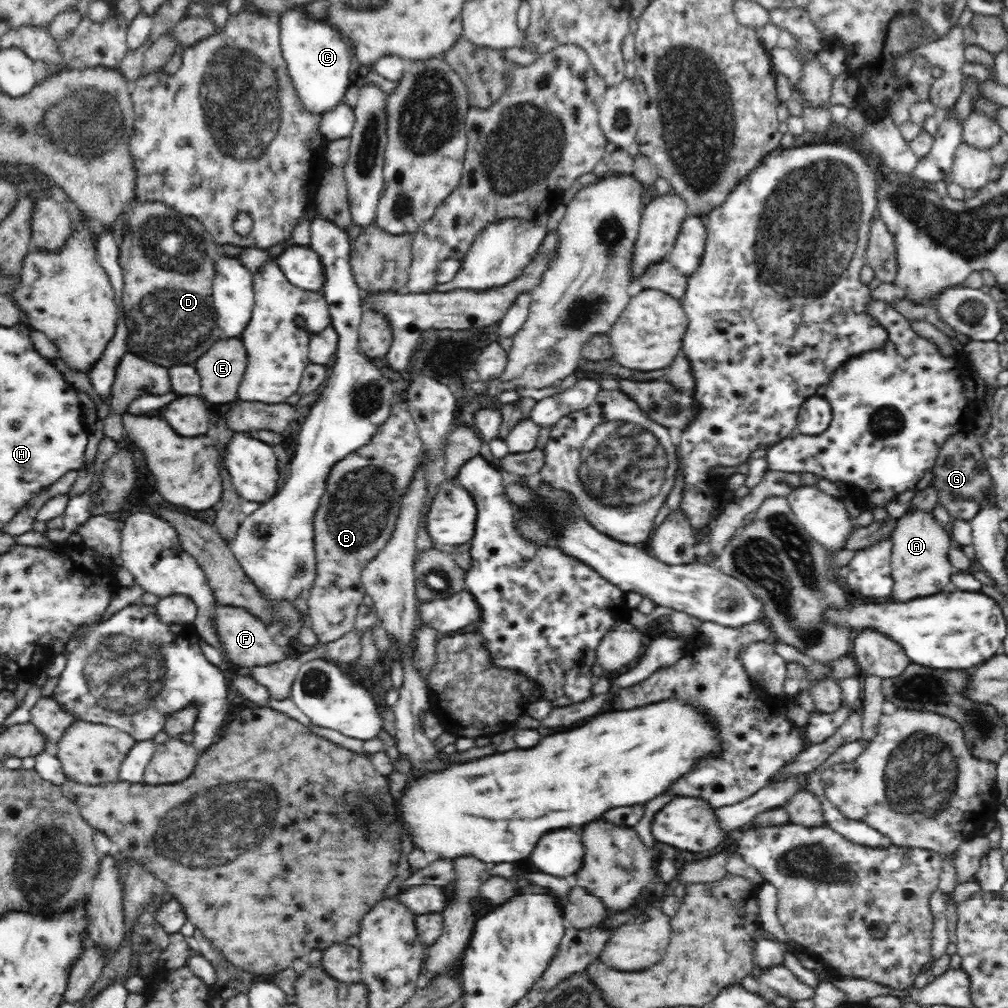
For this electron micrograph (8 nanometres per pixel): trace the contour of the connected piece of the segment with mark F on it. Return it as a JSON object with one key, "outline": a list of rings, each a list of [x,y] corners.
{"outline":[[[216,606],[212,617],[215,617],[215,630],[219,634],[220,645],[223,646],[224,653],[228,655],[232,664],[252,669],[258,666],[272,666],[292,657],[288,650],[273,641],[265,626],[244,607]]]}

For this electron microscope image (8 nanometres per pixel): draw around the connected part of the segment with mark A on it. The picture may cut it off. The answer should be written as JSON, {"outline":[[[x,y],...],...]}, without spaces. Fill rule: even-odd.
{"outline":[[[912,510],[900,518],[890,542],[894,542],[890,577],[895,583],[890,594],[891,600],[908,602],[910,598],[924,598],[953,587],[954,568],[949,561],[949,549],[953,541],[950,532],[942,530],[942,526],[928,512]]]}

